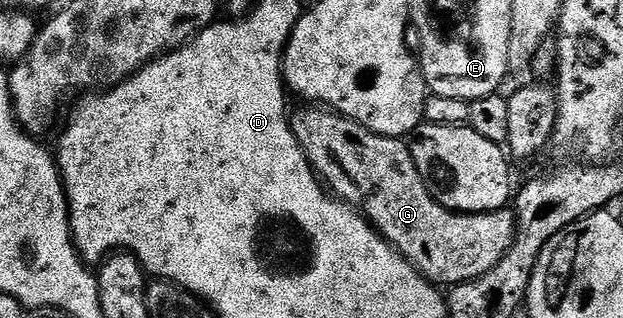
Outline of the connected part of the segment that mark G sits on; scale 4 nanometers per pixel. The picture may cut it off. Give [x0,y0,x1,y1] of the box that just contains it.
[290,109,517,288]

